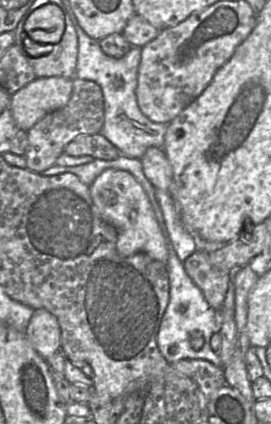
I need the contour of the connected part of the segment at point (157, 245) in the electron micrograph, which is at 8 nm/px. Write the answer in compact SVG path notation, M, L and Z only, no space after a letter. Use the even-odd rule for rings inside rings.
M112 168L106 169L89 186L89 191L100 217L117 230L116 248L120 255L145 253L167 264L169 252L154 210L147 194L131 173Z

